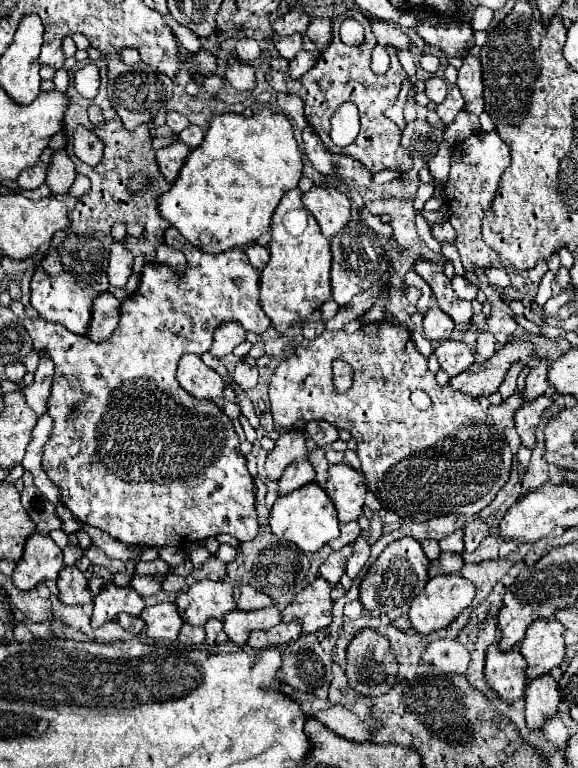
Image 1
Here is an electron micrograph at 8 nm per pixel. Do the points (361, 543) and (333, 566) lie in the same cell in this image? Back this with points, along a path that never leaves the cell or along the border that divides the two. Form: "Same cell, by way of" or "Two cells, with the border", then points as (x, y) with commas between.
Two cells, with the border (345, 574), (348, 559), (352, 556), (353, 553), (353, 544)

